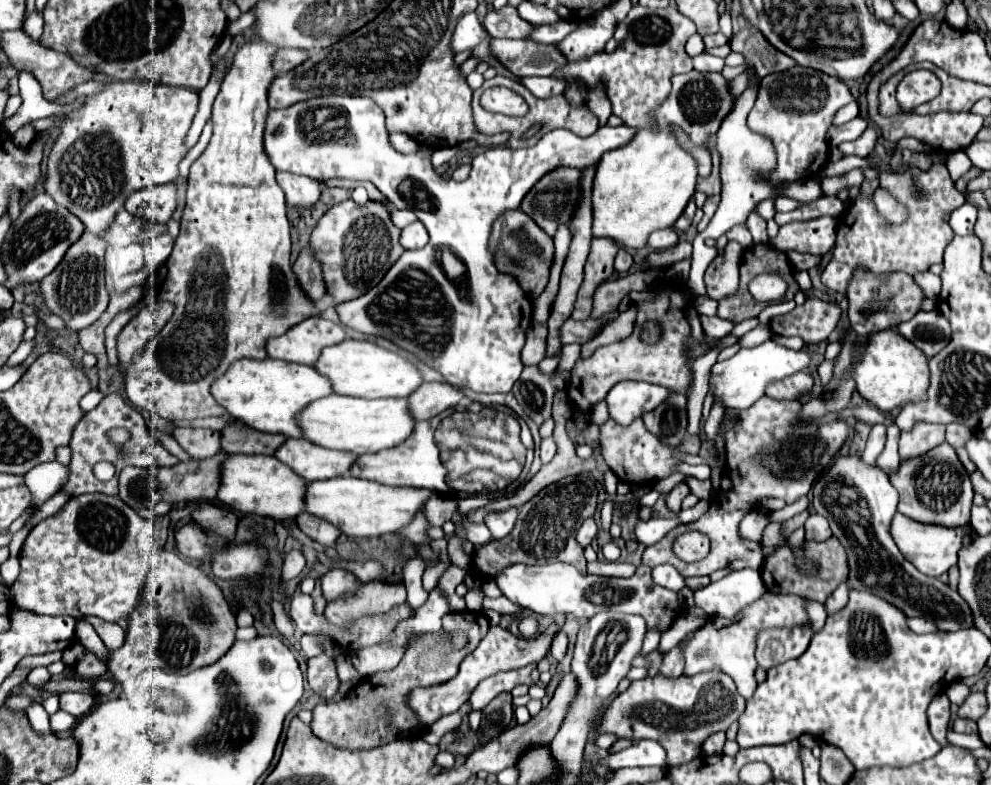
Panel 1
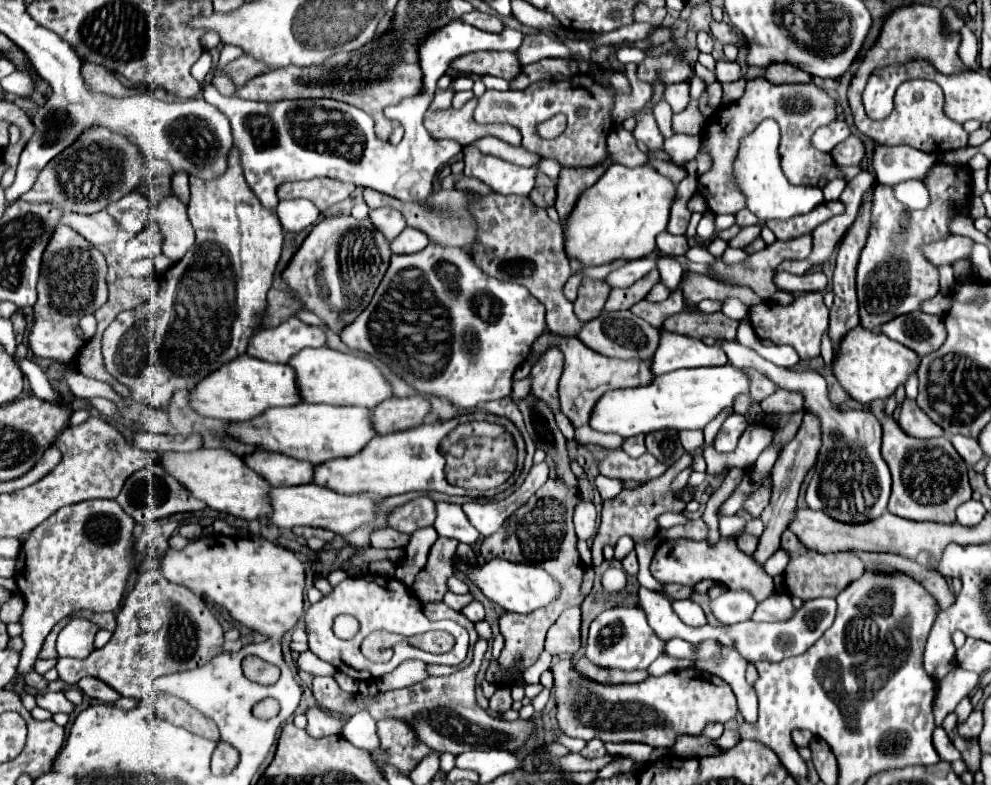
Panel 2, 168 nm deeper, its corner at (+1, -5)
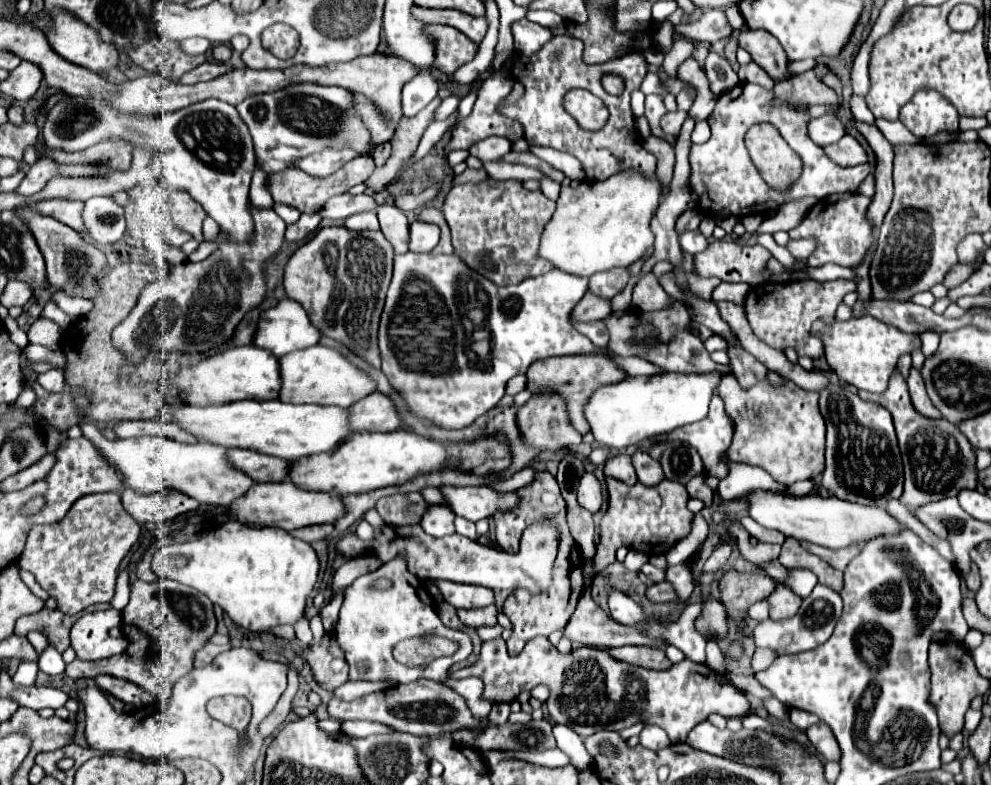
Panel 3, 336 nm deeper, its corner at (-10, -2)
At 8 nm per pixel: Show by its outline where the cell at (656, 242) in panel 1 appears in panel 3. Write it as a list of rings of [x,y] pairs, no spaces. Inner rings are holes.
[[[687,231],[687,233],[679,233],[679,243],[681,243],[681,249],[685,253],[701,253],[703,249],[707,249],[707,239],[701,235],[701,231]]]

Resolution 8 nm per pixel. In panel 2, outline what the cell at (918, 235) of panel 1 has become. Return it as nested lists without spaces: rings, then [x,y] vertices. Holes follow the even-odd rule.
[[[946,238],[940,242],[934,242],[930,246],[924,246],[924,254],[928,260],[932,260],[932,264],[954,264],[956,260],[960,260],[962,256],[970,256],[974,248],[974,240],[972,238]]]

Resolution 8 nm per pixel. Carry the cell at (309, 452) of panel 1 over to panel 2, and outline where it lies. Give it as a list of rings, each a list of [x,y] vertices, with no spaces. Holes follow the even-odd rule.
[[[256,450],[244,456],[244,462],[272,486],[298,486],[312,482],[314,466],[304,460],[290,458],[278,452]]]

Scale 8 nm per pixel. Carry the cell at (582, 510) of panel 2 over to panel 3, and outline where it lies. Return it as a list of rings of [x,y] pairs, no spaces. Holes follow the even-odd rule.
[[[585,473],[581,477],[579,489],[577,489],[577,501],[581,507],[585,507],[589,513],[597,513],[603,505],[603,491],[601,491],[601,483],[593,473]]]

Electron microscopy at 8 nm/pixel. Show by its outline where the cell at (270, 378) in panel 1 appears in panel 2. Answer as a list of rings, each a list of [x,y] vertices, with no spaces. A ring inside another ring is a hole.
[[[244,354],[212,372],[212,376],[200,380],[200,384],[188,392],[188,400],[200,416],[226,422],[244,422],[262,414],[266,408],[298,404],[300,396],[296,388],[296,374],[288,364],[272,364]]]

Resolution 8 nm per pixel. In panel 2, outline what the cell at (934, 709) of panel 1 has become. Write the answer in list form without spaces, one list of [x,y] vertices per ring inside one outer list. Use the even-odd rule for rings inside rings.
[[[936,728],[934,730],[934,748],[936,748],[936,752],[938,752],[938,756],[940,756],[940,760],[944,760],[944,762],[952,762],[952,760],[960,760],[960,752],[952,746],[952,742],[950,742],[950,738],[948,738],[948,734],[944,732],[944,728]]]

